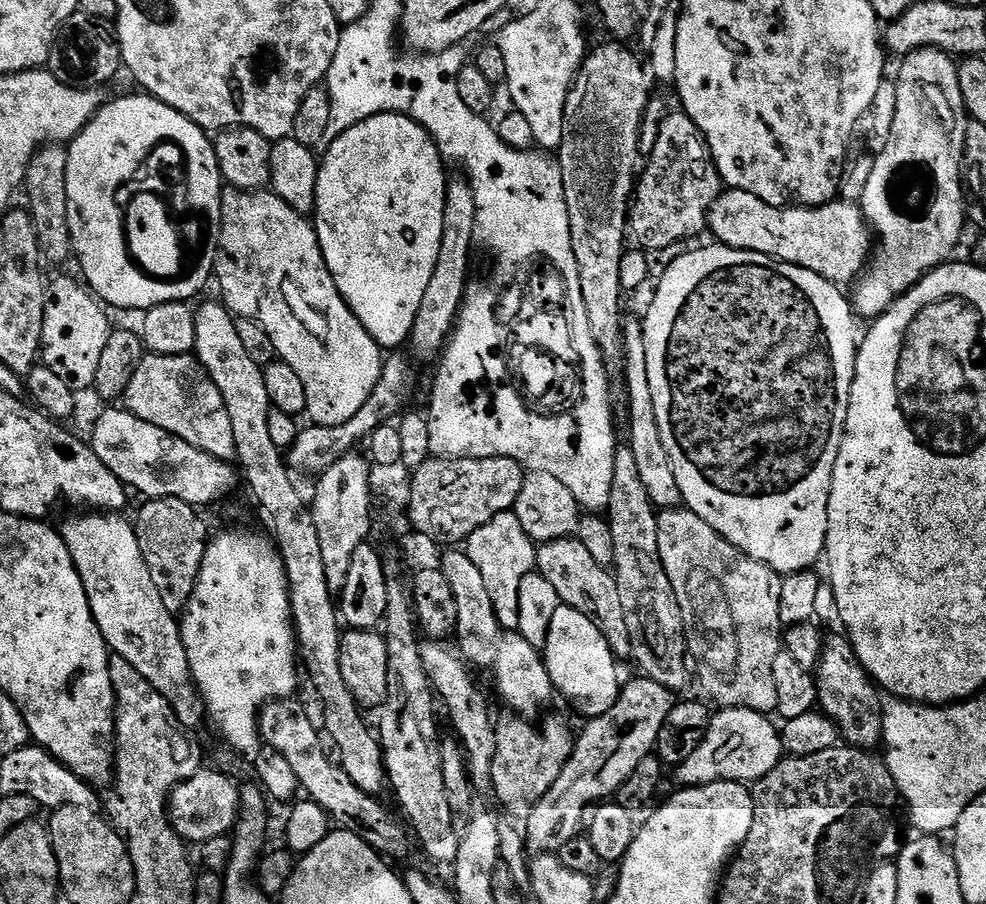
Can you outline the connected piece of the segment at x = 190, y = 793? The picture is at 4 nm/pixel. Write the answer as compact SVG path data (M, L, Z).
M201 770L194 778L182 782L172 791L170 801L172 825L185 842L191 842L193 845L201 846L210 839L229 835L235 829L241 815L241 789L239 787L236 789L235 782L220 772Z

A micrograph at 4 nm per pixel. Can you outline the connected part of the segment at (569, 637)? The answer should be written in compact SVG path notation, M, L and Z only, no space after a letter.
M563 606L554 610L550 634L544 643L542 655L553 689L559 695L561 692L584 718L606 714L606 710L610 710L610 706L614 706L620 697L622 679L616 673L618 658L610 650L606 638L602 638L598 626L594 626L586 614Z

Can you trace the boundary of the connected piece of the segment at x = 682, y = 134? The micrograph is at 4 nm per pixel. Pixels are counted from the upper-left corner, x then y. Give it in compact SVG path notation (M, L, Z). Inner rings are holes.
M669 111L655 132L652 153L647 153L630 205L631 235L636 235L648 250L672 248L705 231L708 212L722 191L720 171L712 160L708 141L684 111Z

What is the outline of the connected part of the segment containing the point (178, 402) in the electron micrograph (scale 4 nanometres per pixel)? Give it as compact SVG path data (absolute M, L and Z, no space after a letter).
M145 355L134 378L130 378L130 386L124 392L123 399L128 400L127 411L148 424L158 426L169 436L183 440L190 447L209 452L219 460L231 461L235 457L236 443L230 410L226 410L226 402L212 375L195 355Z

